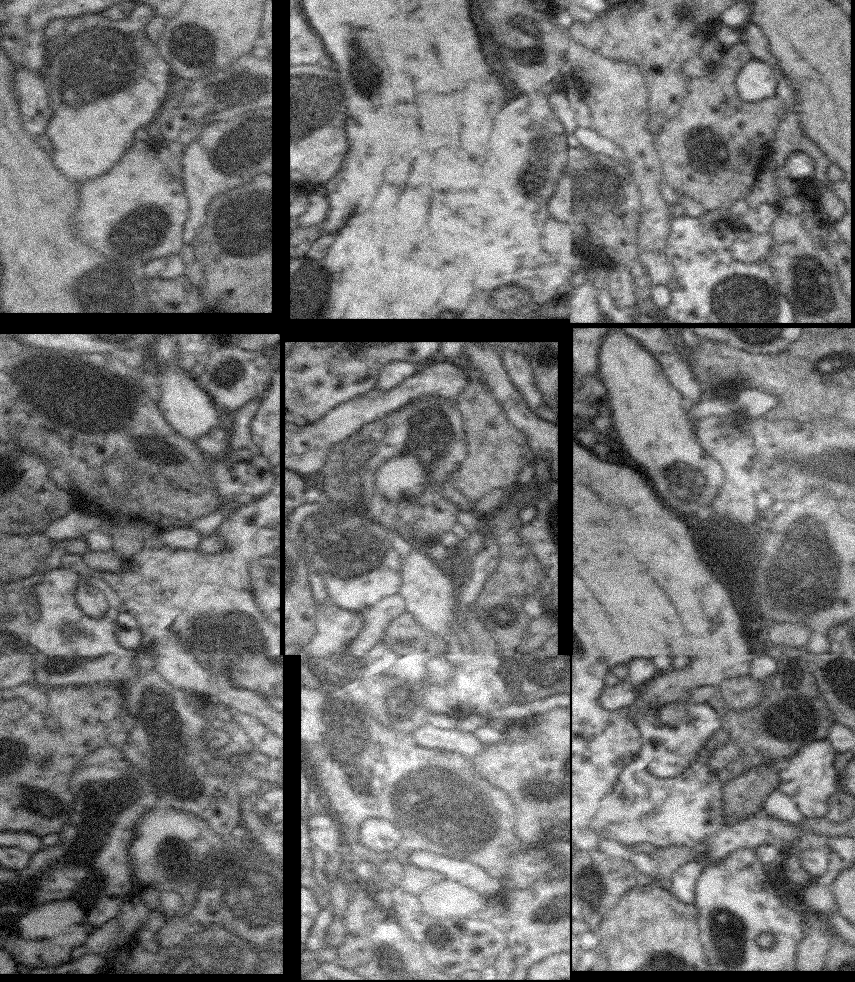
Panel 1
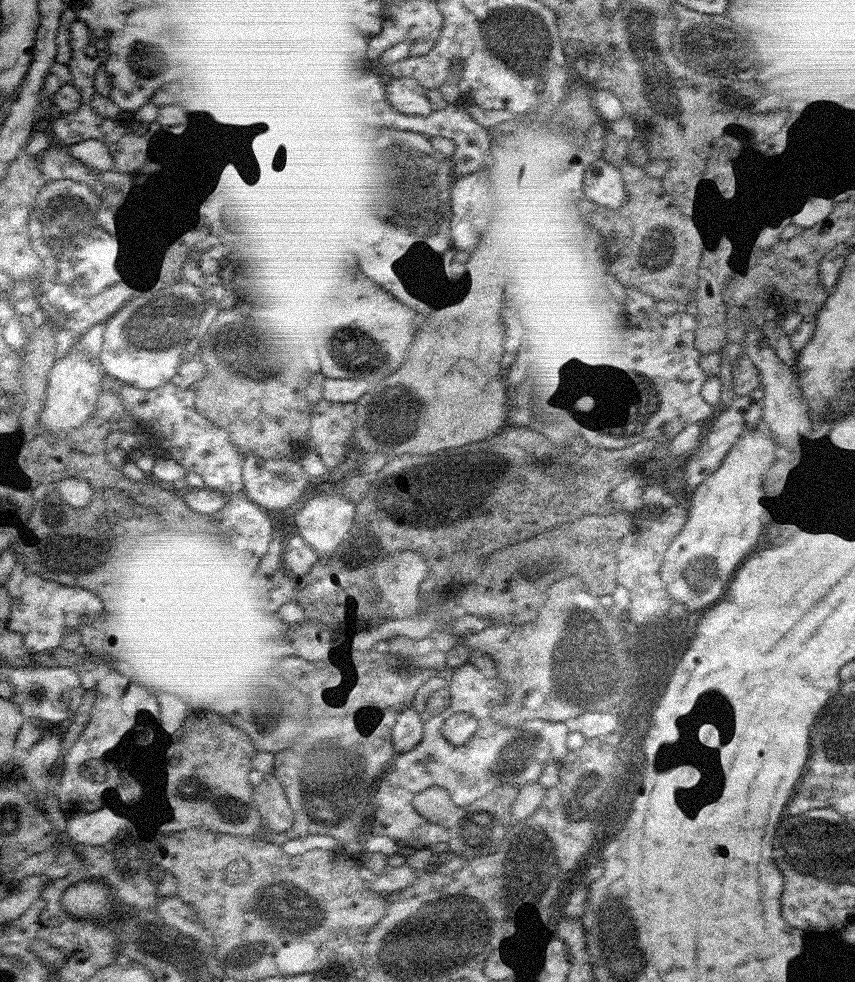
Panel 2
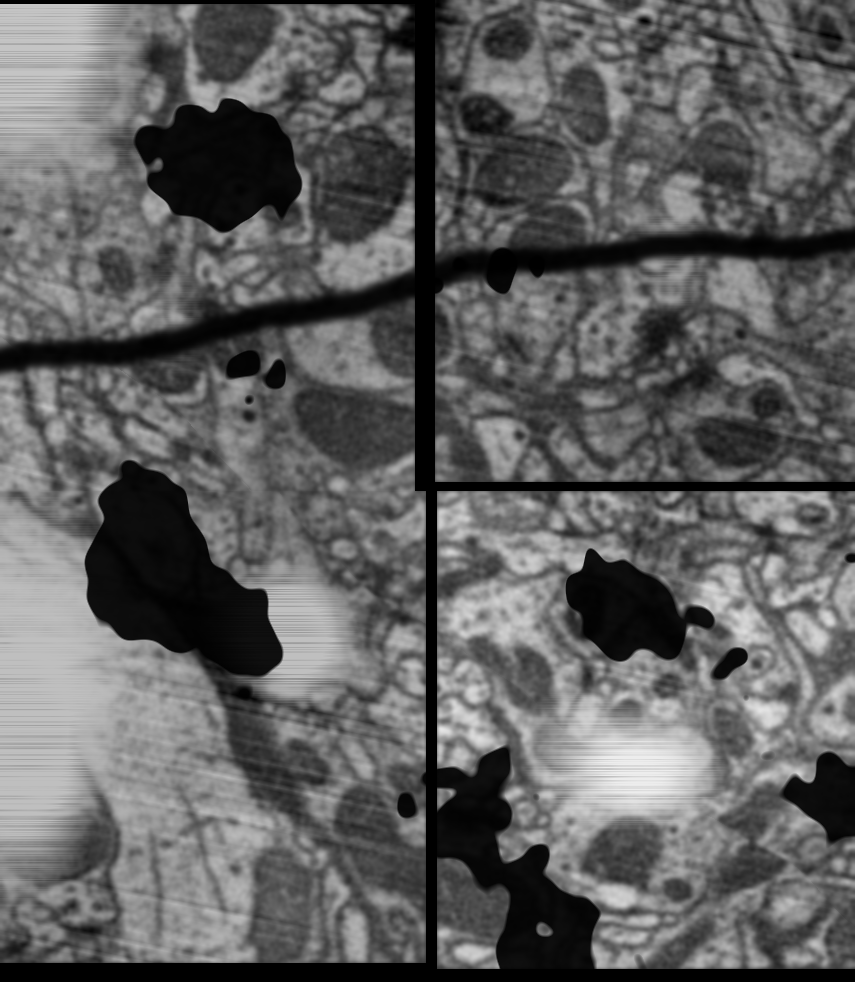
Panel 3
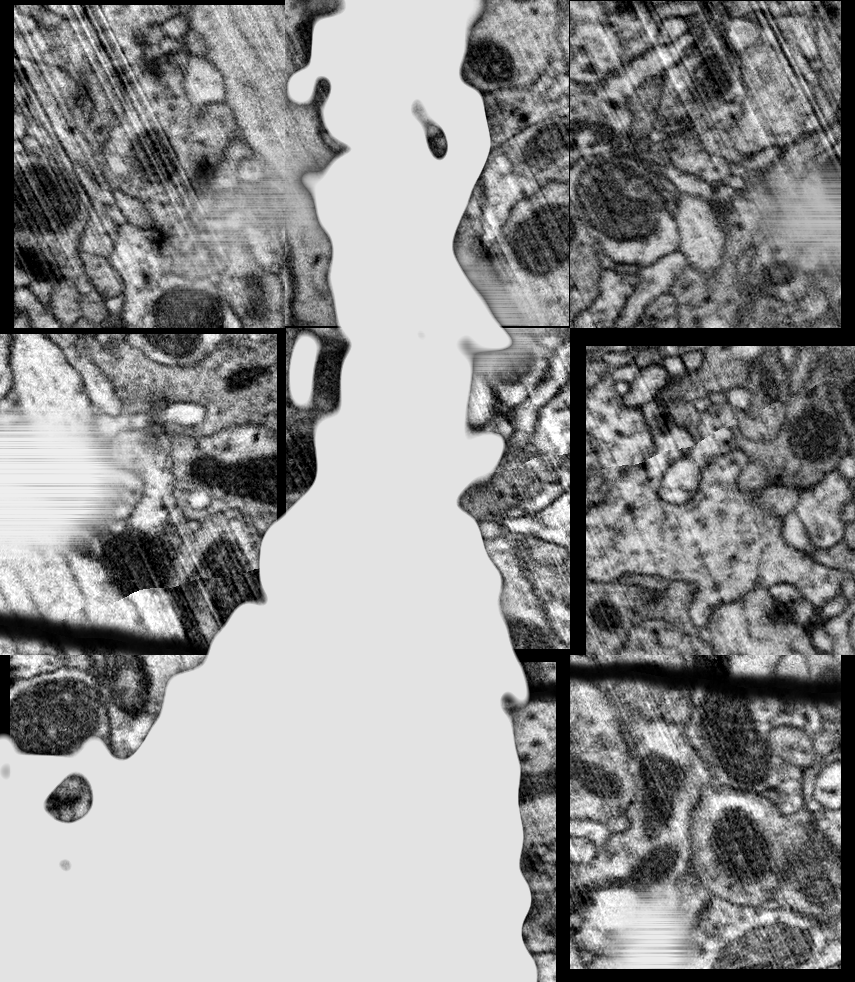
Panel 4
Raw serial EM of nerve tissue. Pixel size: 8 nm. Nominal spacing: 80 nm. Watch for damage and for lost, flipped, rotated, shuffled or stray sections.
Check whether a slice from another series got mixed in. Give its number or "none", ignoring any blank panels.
none

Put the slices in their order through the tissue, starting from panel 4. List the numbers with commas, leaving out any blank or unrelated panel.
4, 1, 2, 3

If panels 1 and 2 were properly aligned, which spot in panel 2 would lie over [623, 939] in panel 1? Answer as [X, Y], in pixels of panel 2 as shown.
[234, 764]

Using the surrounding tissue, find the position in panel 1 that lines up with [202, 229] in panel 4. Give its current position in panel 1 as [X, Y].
[757, 219]

